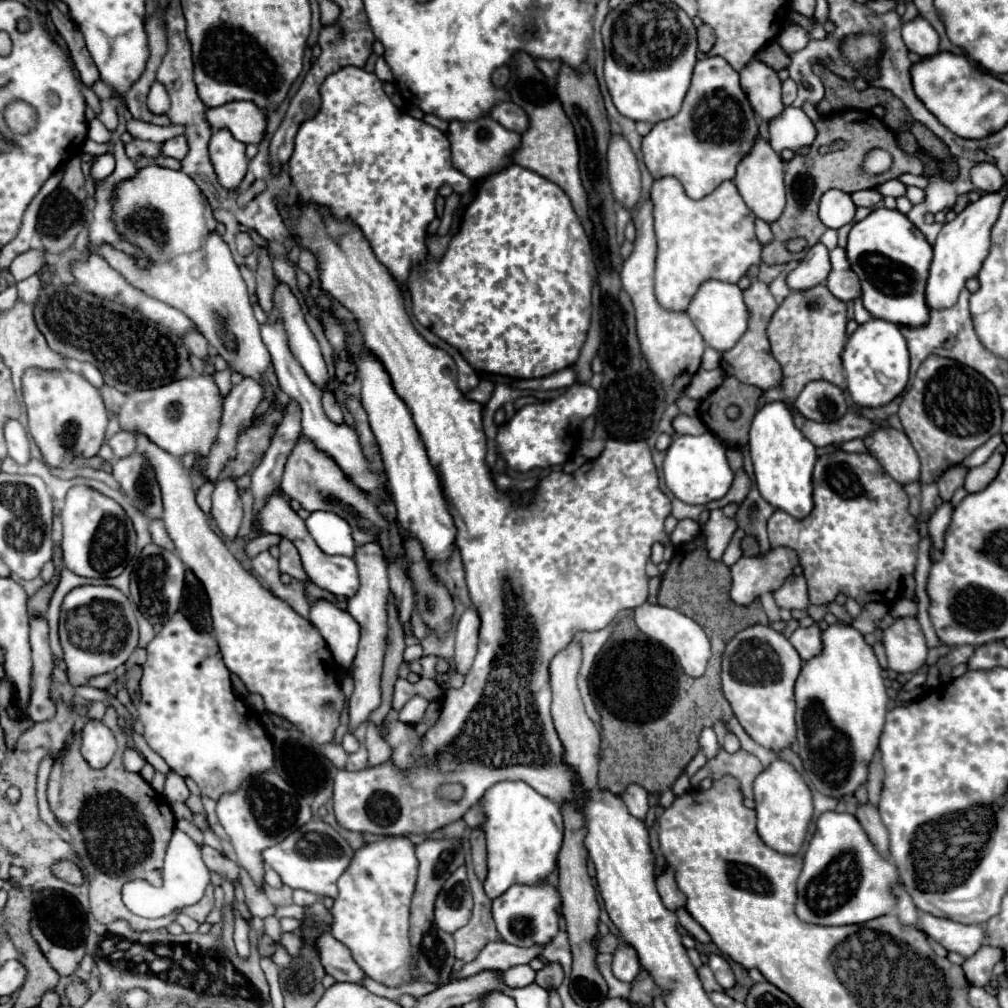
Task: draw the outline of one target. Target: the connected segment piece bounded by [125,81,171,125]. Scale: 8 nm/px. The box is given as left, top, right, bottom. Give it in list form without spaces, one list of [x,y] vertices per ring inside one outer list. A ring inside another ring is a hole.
[[[135,83],[131,87],[131,91],[125,93],[125,103],[129,107],[129,111],[133,113],[135,119],[147,121],[147,123],[155,123],[155,125],[171,125],[167,115],[151,115],[151,111],[145,105],[145,97],[149,91],[149,83]]]

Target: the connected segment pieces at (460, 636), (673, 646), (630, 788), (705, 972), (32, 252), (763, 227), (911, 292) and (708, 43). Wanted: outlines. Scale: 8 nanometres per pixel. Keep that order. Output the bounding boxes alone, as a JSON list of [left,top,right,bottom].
[[453,607,481,675],[635,603,711,677],[621,785,649,819],[697,967,723,991],[9,249,47,281],[755,221,773,245],[847,209,933,327],[697,25,715,49]]

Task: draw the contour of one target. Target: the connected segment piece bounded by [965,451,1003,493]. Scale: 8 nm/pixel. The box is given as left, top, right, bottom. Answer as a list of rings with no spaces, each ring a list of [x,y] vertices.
[[[995,451],[987,463],[979,465],[979,467],[973,467],[969,473],[967,473],[967,479],[965,479],[965,489],[969,493],[977,493],[977,491],[983,491],[999,473],[1003,465],[1003,453]]]

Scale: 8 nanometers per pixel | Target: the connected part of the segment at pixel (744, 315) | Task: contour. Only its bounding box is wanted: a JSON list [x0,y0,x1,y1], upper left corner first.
[687,279,749,353]

